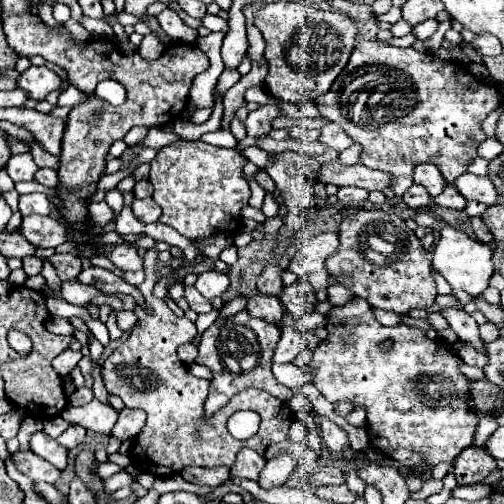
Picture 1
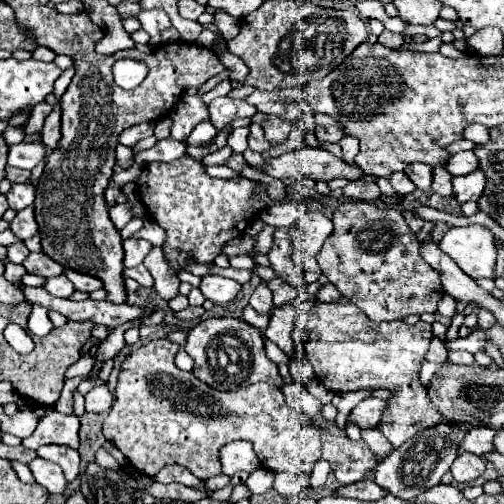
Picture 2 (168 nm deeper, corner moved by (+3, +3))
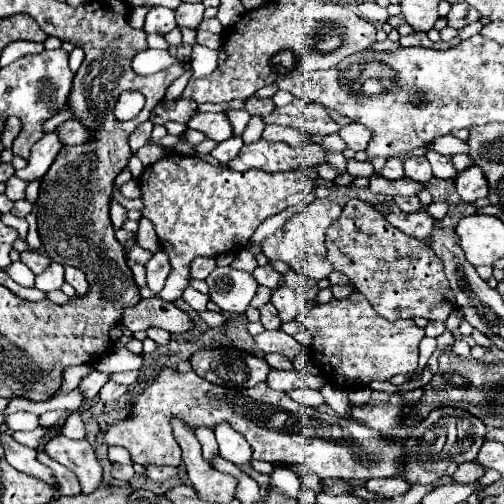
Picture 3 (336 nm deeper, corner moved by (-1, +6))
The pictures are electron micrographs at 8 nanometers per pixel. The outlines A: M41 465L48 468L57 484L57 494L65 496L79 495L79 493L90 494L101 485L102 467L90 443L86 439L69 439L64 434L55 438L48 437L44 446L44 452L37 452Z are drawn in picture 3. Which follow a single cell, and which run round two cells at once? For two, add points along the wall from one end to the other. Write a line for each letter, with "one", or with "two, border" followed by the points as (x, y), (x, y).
A: two, border (44, 452), (53, 460), (63, 464), (75, 475), (81, 491)

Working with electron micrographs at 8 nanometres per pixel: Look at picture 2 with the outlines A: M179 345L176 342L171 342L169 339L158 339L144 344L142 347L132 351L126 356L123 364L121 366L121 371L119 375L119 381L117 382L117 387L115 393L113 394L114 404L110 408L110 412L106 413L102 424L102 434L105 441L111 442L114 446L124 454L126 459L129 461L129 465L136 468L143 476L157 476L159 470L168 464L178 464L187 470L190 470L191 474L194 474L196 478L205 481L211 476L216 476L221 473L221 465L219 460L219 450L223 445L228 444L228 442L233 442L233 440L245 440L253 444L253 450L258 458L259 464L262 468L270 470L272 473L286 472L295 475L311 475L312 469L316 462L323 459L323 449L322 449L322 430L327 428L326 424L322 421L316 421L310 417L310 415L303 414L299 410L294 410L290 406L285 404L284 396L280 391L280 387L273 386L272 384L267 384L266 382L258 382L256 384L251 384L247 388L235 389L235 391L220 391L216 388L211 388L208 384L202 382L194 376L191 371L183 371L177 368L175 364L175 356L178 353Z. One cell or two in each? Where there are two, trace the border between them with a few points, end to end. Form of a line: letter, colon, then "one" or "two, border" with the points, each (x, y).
A: one

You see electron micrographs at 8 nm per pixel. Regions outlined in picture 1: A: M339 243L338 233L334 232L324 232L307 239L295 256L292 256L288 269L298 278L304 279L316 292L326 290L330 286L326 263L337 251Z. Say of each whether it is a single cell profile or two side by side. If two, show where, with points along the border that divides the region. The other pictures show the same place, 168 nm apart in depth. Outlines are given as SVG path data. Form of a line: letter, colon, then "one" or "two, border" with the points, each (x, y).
A: one

